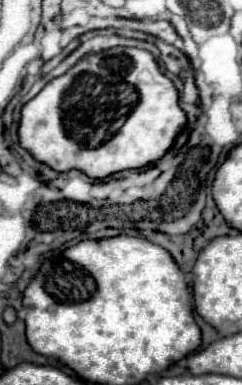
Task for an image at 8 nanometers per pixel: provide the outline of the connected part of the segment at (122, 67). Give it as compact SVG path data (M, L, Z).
M113 47L85 55L71 71L49 81L21 111L19 143L37 161L51 169L83 171L93 179L109 177L125 169L141 169L159 161L185 127L187 117L179 107L179 93L169 77L159 71L155 57L137 47Z

